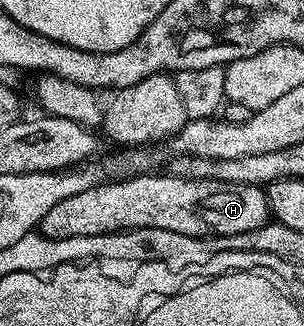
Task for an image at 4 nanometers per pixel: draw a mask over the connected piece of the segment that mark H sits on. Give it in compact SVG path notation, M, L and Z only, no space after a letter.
M153 174L134 175L131 179L120 181L106 181L97 187L87 189L84 193L75 193L75 197L67 197L64 201L59 201L59 205L47 209L47 217L43 217L39 228L40 234L48 239L70 239L92 235L115 235L146 227L147 229L167 229L171 233L183 233L187 237L196 239L212 239L251 233L270 222L269 196L260 186L222 179L200 177L184 179L181 175Z

